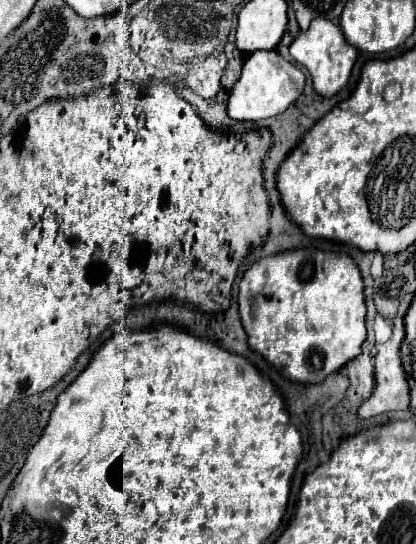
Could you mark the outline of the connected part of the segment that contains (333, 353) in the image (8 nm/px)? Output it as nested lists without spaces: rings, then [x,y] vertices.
[[[316,248],[288,250],[276,256],[260,258],[246,270],[240,284],[240,318],[248,334],[248,346],[262,354],[282,376],[300,384],[318,384],[332,372],[344,368],[348,360],[360,354],[366,340],[366,304],[362,276],[348,254],[322,252]]]

